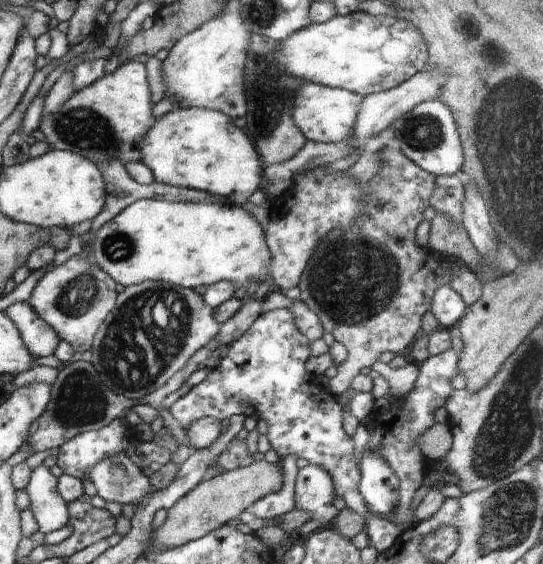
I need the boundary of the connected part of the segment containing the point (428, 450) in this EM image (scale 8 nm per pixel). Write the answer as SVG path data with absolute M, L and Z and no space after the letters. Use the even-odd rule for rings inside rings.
M434 422L420 438L418 438L418 448L430 463L444 459L450 452L453 443L452 432L448 423Z

